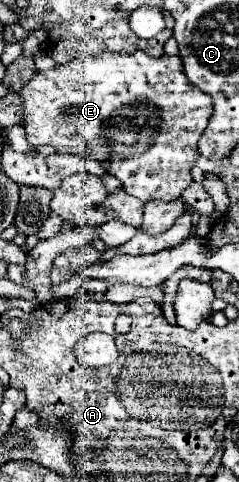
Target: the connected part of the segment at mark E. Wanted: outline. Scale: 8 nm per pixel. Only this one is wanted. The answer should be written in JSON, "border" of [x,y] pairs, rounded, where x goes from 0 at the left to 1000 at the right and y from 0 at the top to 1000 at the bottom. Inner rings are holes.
{"border":[[[423,108],[406,120],[305,124],[305,129],[230,137],[230,141],[213,141],[213,145],[197,145],[197,149],[146,149],[146,158],[130,162],[130,170],[113,170],[113,178],[96,178],[96,187],[79,191],[88,203],[96,203],[96,228],[105,228],[96,261],[105,261],[105,270],[113,270],[113,295],[121,295],[130,303],[146,303],[146,307],[155,307],[155,303],[180,303],[180,299],[205,299],[205,303],[222,303],[222,307],[230,307],[238,315],[255,315],[255,320],[331,320],[331,324],[381,320],[381,328],[431,336],[431,344],[448,344],[448,353],[464,353],[464,361],[490,365],[490,369],[515,378],[515,390],[523,390],[531,402],[582,411],[590,419],[615,419],[615,415],[724,419],[724,415],[741,415],[741,411],[766,402],[766,394],[808,378],[799,353],[816,349],[816,332],[824,332],[824,290],[833,290],[841,278],[858,274],[866,253],[874,253],[874,245],[883,245],[883,237],[891,237],[891,207],[883,207],[883,199],[858,195],[858,191],[841,191],[824,178],[808,178],[808,174],[782,166],[782,158],[774,158],[774,170],[782,170],[774,216],[757,220],[757,216],[741,216],[741,212],[724,212],[724,207],[699,207],[699,203],[724,203],[715,195],[741,195],[741,191],[724,191],[715,183],[699,187],[699,174],[690,174],[690,183],[674,183],[674,178],[665,178],[665,166],[674,166],[674,170],[749,170],[749,162],[766,162],[766,133],[749,133],[741,116],[699,116],[699,112],[690,112],[690,116],[674,116],[674,120],[632,120],[632,116],[598,112],[598,108],[565,108],[565,112]],[[582,216],[615,216],[615,220],[649,220],[649,224],[657,224],[657,245],[665,245],[665,253],[649,257],[649,286],[598,286],[598,290],[573,290],[573,286],[565,286],[565,290],[540,290],[540,270],[498,270],[498,266],[473,266],[473,257],[464,257],[464,249],[498,241],[498,224],[506,224],[506,220],[582,220]]]}

